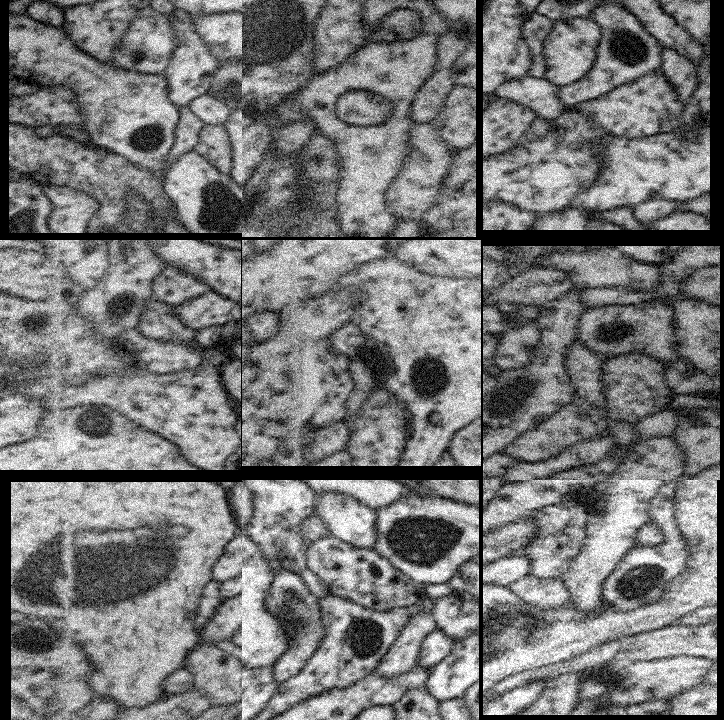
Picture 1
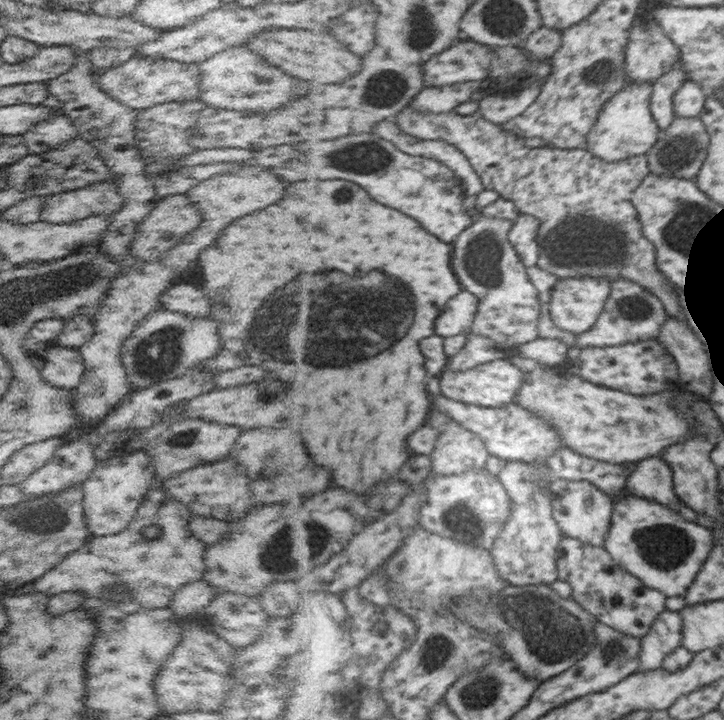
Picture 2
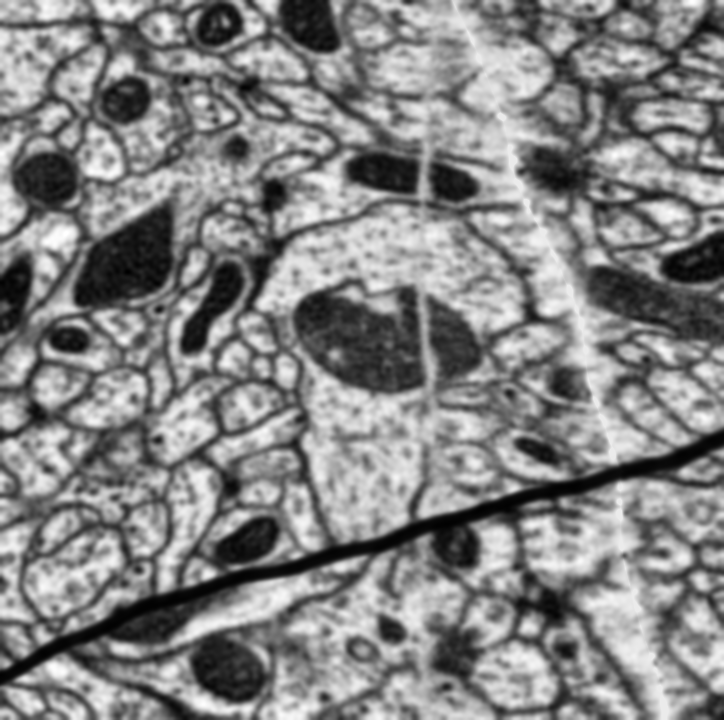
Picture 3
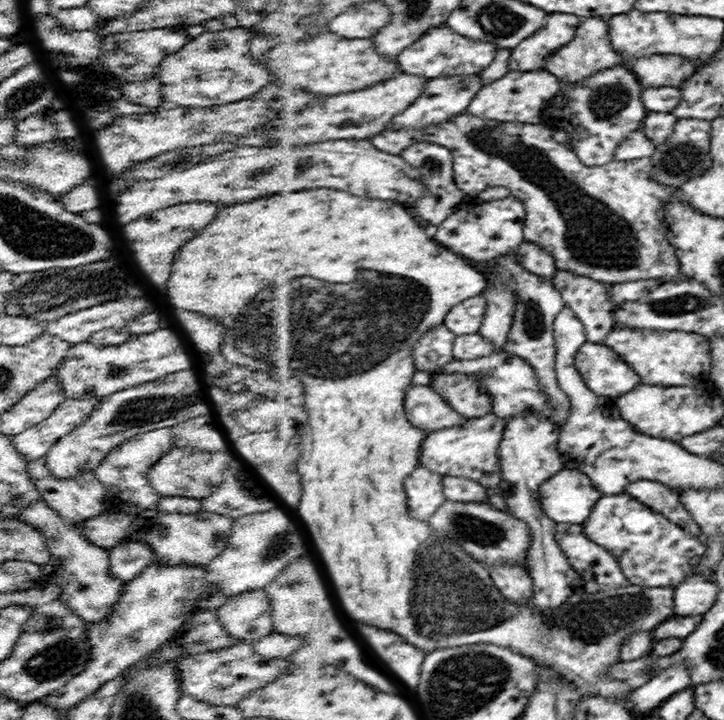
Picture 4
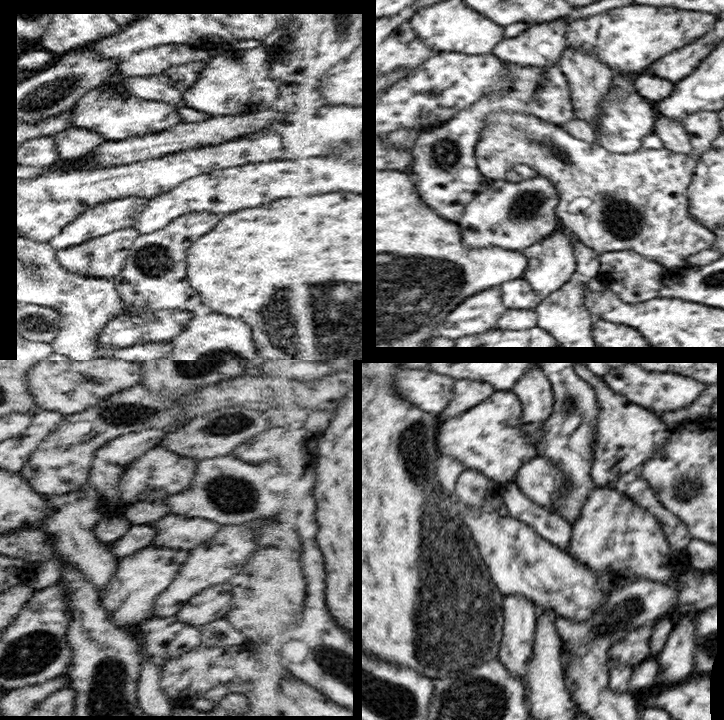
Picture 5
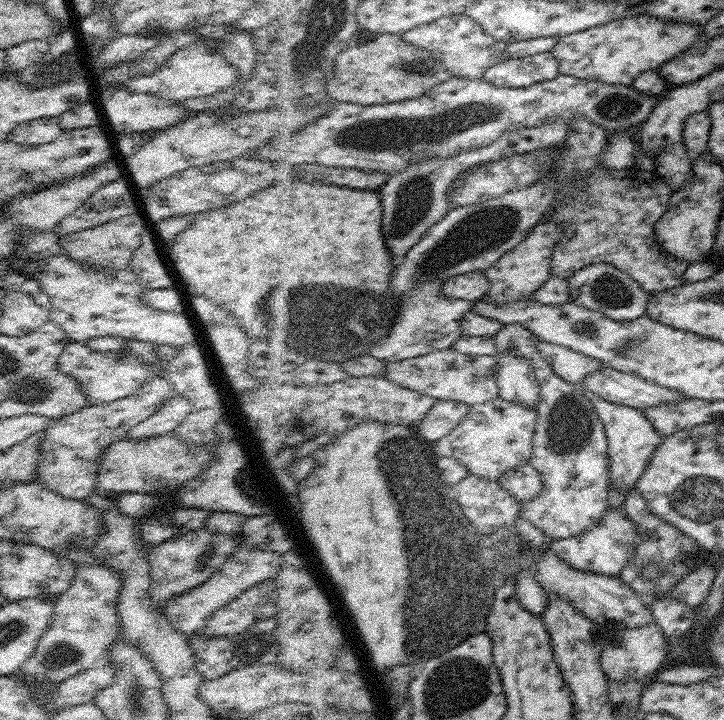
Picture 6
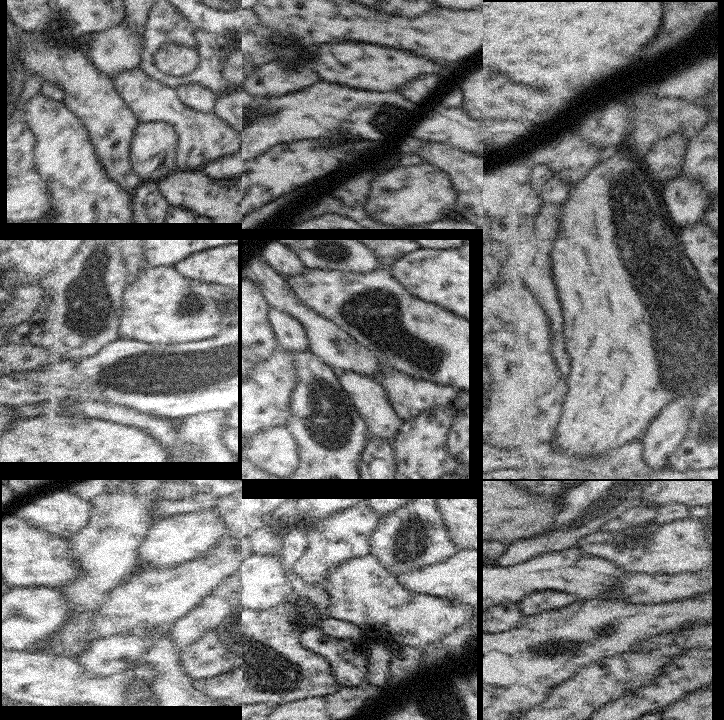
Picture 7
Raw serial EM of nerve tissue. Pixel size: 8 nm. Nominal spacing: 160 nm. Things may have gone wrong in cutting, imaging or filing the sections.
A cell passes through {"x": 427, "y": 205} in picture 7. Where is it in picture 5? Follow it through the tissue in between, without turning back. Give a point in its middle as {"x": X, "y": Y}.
{"x": 722, "y": 194}

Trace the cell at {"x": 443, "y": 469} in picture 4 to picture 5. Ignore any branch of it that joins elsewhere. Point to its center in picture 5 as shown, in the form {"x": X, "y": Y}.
{"x": 488, "y": 434}

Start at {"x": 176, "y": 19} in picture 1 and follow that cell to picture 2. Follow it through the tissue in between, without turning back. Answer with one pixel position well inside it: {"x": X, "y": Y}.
{"x": 665, "y": 87}

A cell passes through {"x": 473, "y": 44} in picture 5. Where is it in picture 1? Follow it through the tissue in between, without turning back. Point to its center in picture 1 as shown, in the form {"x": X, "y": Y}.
{"x": 172, "y": 288}

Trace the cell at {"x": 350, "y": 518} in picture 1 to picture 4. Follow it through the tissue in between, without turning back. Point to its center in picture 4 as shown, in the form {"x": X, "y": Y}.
{"x": 568, "y": 497}

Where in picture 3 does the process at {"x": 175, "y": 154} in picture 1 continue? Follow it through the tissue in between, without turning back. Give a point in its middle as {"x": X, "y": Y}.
{"x": 137, "y": 237}

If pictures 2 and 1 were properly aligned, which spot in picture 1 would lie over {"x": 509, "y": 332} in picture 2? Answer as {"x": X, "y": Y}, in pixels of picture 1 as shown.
{"x": 511, "y": 80}

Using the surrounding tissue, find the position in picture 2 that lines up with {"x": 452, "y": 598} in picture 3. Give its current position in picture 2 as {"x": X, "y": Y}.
{"x": 280, "y": 610}

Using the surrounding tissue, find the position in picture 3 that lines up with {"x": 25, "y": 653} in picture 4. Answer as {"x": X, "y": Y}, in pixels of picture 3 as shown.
{"x": 703, "y": 630}

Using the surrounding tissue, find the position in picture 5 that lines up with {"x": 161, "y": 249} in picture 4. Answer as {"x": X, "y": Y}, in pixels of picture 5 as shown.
{"x": 182, "y": 250}

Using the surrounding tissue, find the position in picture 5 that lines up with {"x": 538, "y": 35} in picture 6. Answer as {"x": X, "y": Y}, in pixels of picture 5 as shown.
{"x": 540, "y": 19}

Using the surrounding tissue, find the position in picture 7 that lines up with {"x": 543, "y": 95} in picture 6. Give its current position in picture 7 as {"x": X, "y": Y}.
{"x": 310, "y": 100}

